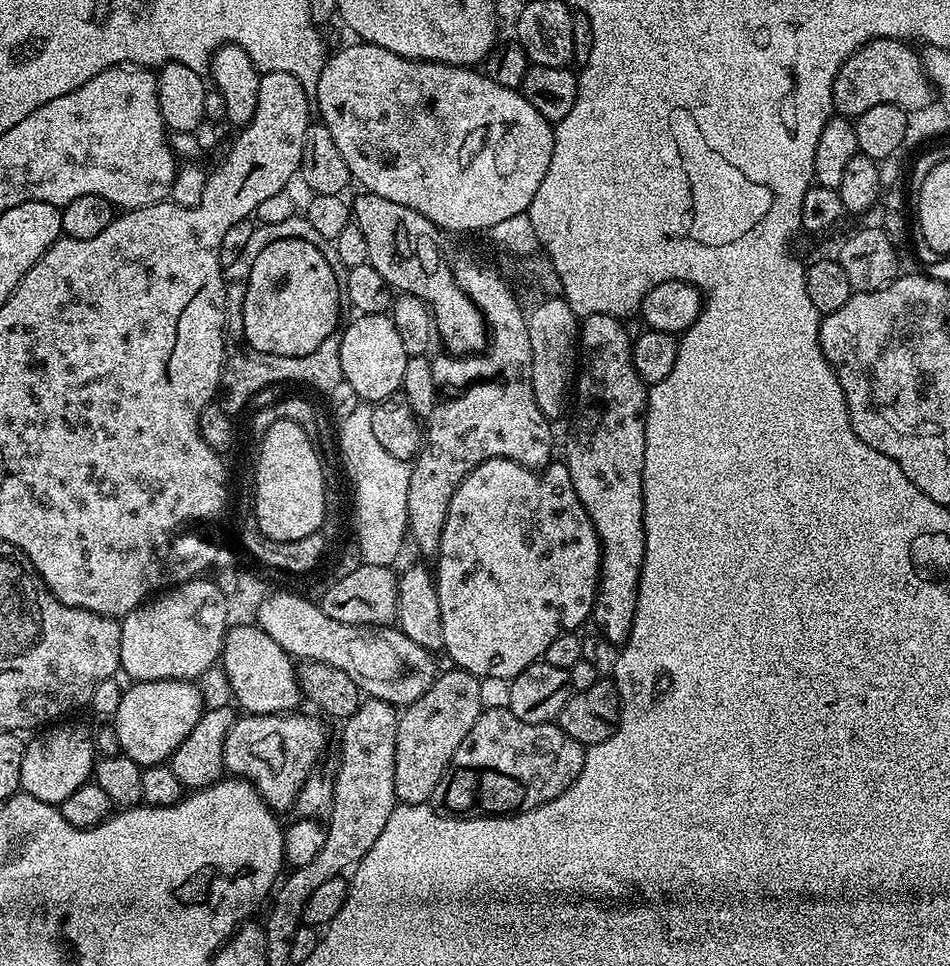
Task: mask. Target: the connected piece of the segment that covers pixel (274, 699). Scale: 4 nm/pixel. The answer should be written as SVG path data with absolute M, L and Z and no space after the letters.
M255 623L240 624L237 628L236 625L229 627L224 636L224 649L220 651L219 663L224 664L224 676L228 679L228 688L232 691L233 698L237 700L235 703L241 709L244 707L245 713L257 716L292 714L299 709L296 707L302 704L300 684L296 679L297 665L293 657L289 656L286 650L282 650L282 646L278 646L278 642L274 642L274 638L270 638L270 634L266 634Z

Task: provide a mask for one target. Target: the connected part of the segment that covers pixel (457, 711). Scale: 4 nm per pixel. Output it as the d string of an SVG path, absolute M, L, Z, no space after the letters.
M449 667L449 672L441 671L426 694L413 704L407 705L399 713L396 722L396 761L394 762L394 790L396 799L402 804L428 804L436 792L438 782L443 778L448 763L454 758L458 746L462 746L462 738L470 734L470 726L478 722L482 706L481 677L462 671L461 668Z

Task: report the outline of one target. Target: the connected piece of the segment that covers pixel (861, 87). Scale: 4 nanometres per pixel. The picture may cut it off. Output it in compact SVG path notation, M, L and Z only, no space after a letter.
M877 38L866 42L857 52L850 54L834 78L832 106L839 115L855 118L870 106L893 104L905 112L920 110L934 100L934 88L924 72L924 64L911 43L890 38Z

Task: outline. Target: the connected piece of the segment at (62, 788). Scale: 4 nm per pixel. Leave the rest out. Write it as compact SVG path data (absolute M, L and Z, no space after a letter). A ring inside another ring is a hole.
M60 722L27 741L22 758L21 789L47 804L60 805L78 786L89 783L98 759L94 732L80 724ZM36 736L36 737L35 737Z

